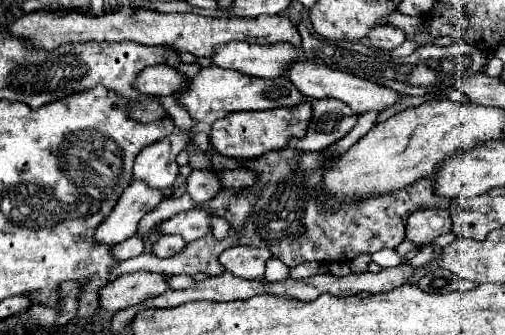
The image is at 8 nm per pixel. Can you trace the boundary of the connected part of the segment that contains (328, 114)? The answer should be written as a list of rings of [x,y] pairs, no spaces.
[[[319,99],[311,101],[313,115],[307,133],[301,139],[289,141],[289,147],[299,151],[321,151],[331,143],[339,141],[357,121],[357,113],[353,113],[345,103],[337,99]]]

